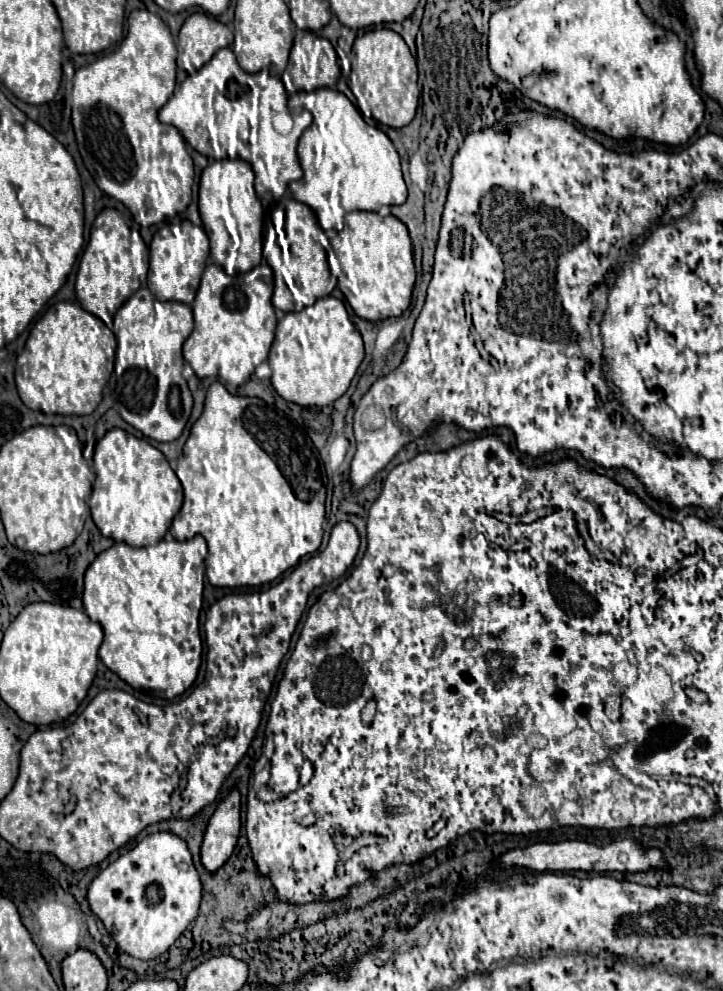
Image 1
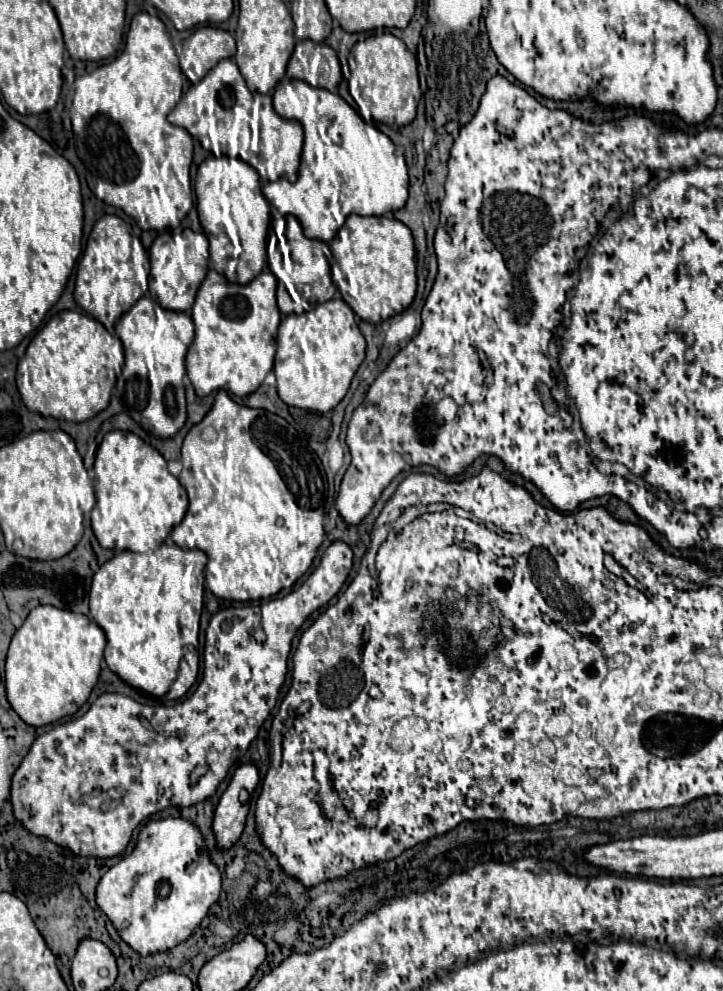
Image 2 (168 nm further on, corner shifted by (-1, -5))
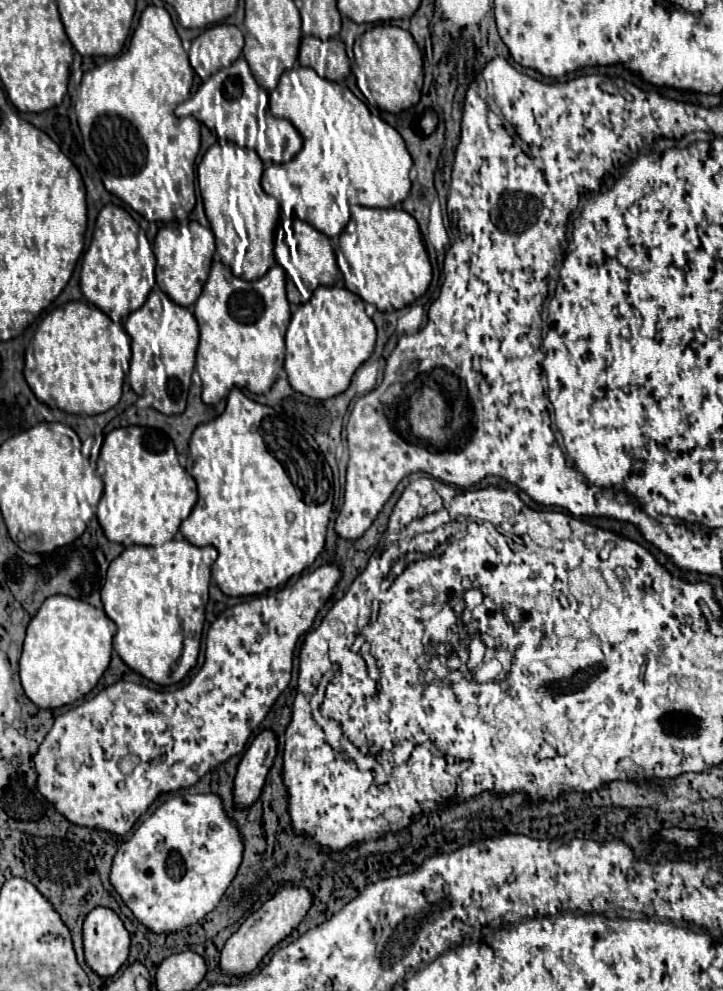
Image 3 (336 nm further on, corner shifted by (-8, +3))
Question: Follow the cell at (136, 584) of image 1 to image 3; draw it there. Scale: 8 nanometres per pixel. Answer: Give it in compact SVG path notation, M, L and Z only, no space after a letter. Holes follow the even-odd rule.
M171 539L159 547L127 547L115 561L111 561L105 585L101 589L101 601L105 613L117 625L113 649L133 671L159 685L175 685L195 667L205 623L205 605L209 599L207 591L211 581L211 565L215 559L215 547L195 547L185 539Z

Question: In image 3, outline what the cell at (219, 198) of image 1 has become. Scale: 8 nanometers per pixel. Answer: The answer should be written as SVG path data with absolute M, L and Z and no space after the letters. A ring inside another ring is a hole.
M215 143L197 165L198 188L205 205L205 214L215 235L216 252L221 262L231 267L237 277L255 281L263 277L275 263L273 233L279 223L279 201L269 197L259 181L263 163L253 149L239 145ZM237 243L237 245L235 245ZM235 255L235 257L233 257Z

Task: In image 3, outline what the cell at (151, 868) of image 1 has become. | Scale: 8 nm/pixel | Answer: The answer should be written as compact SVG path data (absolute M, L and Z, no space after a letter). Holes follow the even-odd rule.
M215 793L203 795L175 795L161 803L155 813L145 819L135 833L121 843L113 859L111 883L133 911L133 915L151 931L167 933L195 925L209 911L213 911L231 885L239 865L243 861L243 837L237 823L225 813L223 801Z

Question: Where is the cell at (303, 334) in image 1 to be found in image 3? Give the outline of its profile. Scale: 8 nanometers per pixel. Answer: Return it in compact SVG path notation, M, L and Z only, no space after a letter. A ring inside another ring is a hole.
M317 287L313 297L293 313L285 335L285 371L291 387L313 399L329 399L343 393L357 367L373 353L375 337L375 323L367 317L365 301L359 295L349 289Z

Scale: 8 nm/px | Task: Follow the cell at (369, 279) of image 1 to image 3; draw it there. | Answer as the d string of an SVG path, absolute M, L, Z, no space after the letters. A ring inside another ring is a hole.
M361 205L351 207L351 219L357 225L351 221L339 241L343 255L351 265L351 271L361 281L357 283L357 295L367 303L373 303L379 311L397 311L419 299L427 291L433 279L433 271L417 221L403 209L369 208Z

